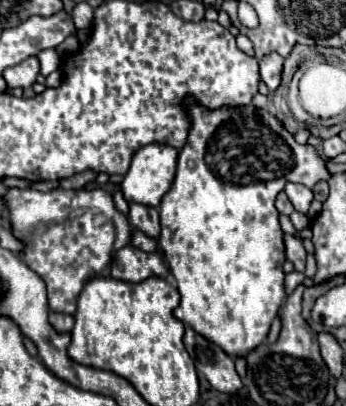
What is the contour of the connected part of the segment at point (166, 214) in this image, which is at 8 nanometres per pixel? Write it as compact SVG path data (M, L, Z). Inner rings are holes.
M187 98L185 106L193 126L187 144L179 152L173 186L159 206L159 248L181 294L175 318L209 338L229 356L245 358L267 338L269 326L287 296L285 273L281 270L285 246L277 220L275 196L285 188L285 182L299 182L313 188L319 180L329 180L329 172L317 150L307 144L297 144L293 134L289 134L267 110L257 110L253 104L245 108L205 110L195 104L193 98Z

